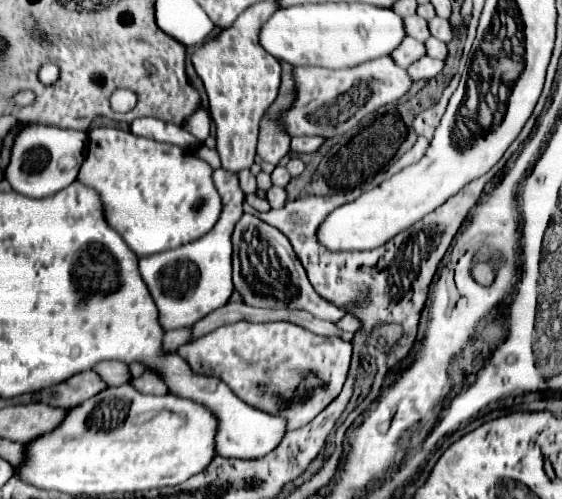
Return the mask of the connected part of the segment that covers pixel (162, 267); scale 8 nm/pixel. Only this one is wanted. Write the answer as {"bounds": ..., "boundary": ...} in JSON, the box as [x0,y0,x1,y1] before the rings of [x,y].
{"bounds":[139,169,245,331],"boundary":[[[219,169],[213,173],[215,187],[223,201],[223,211],[217,221],[217,225],[201,239],[191,241],[187,245],[181,245],[177,249],[155,253],[149,257],[139,259],[139,271],[145,279],[155,305],[159,309],[159,321],[165,331],[179,329],[179,327],[191,327],[207,313],[223,307],[231,293],[233,293],[233,281],[231,281],[231,255],[233,255],[233,225],[243,215],[243,201],[245,193],[241,191],[237,173],[229,173],[225,169]]]}

